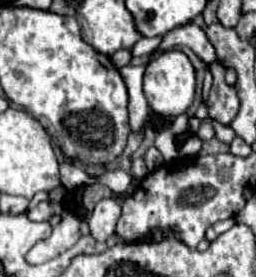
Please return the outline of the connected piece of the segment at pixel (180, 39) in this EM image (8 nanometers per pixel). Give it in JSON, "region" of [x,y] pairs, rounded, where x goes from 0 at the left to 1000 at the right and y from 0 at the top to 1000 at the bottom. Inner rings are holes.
{"region":[[[754,79],[715,87],[699,101],[652,116],[645,137],[637,137],[637,152],[629,152],[629,166],[621,166],[621,181],[590,202],[590,217],[613,209],[621,195],[637,195],[645,181],[676,173],[676,166],[730,166],[730,173],[746,173],[801,231],[824,231],[824,224],[848,217],[832,159],[801,130],[801,116],[770,87],[754,87]]]}

